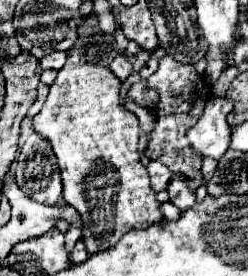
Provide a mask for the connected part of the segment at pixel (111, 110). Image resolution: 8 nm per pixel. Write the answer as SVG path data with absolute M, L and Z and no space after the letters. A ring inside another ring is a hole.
M89 16L85 18L83 26L79 28L79 40L69 50L69 58L65 66L61 68L61 74L55 78L55 82L49 88L49 96L45 106L37 116L33 116L33 130L45 140L49 140L63 178L63 198L67 204L75 206L85 222L83 226L83 238L89 254L107 250L113 246L121 234L125 234L131 228L145 228L153 222L161 222L163 214L159 212L159 202L155 198L155 192L149 186L149 176L145 166L139 160L137 152L137 140L139 140L139 122L133 112L121 106L121 80L109 70L109 68L95 68L85 62L83 44L89 42L89 38L95 34L97 18ZM99 234L113 234L113 238L93 238Z

